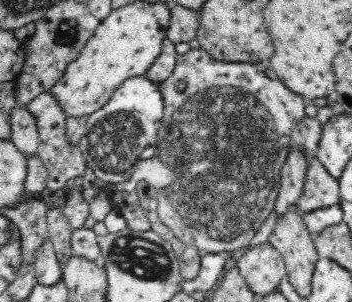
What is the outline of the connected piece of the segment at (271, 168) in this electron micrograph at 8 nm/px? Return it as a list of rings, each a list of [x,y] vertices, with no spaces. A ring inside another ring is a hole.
[[[201,48],[191,49],[185,54],[179,54],[177,62],[175,62],[173,74],[167,80],[159,82],[158,85],[159,91],[163,95],[163,118],[158,130],[157,142],[154,144],[155,157],[148,158],[137,164],[137,170],[129,180],[117,182],[117,184],[106,183],[103,191],[108,196],[109,201],[111,201],[112,211],[117,215],[121,214],[127,220],[128,228],[139,230],[140,232],[151,231],[151,223],[149,218],[147,218],[147,214],[145,214],[145,210],[143,210],[143,206],[141,206],[139,195],[137,195],[137,182],[147,182],[147,184],[155,187],[155,190],[157,190],[159,201],[158,221],[163,223],[163,228],[165,226],[169,227],[171,232],[174,232],[173,234],[176,238],[182,240],[188,247],[199,250],[200,255],[221,254],[228,257],[229,261],[237,262],[247,252],[249,249],[248,245],[255,238],[255,234],[259,234],[259,229],[267,220],[269,214],[274,211],[281,180],[281,168],[285,164],[287,155],[292,148],[290,134],[295,122],[301,120],[306,115],[307,101],[281,82],[281,79],[270,66],[269,61],[255,61],[254,63],[217,61],[205,49]],[[177,82],[185,82],[185,90],[183,92],[175,89]]]

